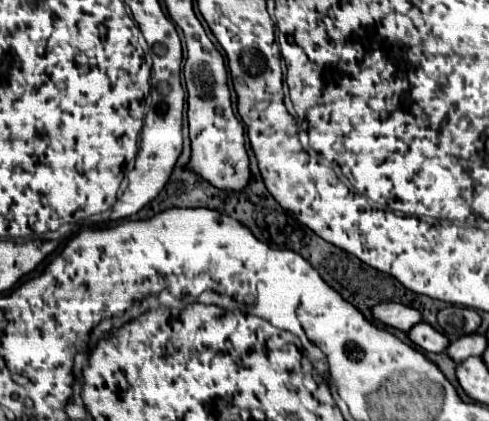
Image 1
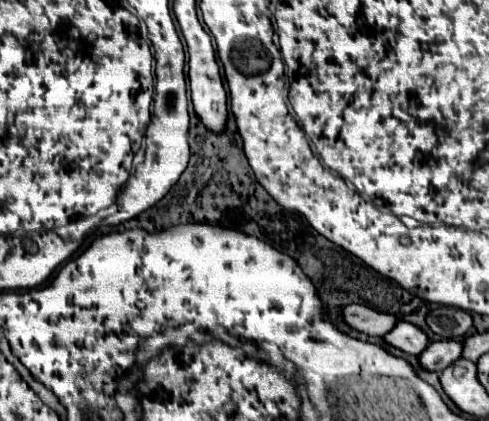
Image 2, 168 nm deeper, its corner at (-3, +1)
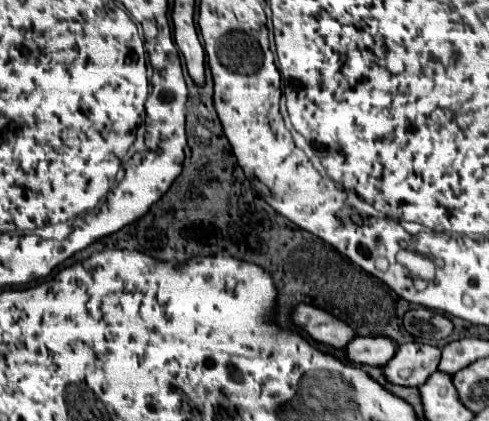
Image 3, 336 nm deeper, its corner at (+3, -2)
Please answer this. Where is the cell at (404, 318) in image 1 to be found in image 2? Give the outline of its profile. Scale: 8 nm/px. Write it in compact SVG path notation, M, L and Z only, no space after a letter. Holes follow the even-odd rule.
M347 305L347 307L341 307L341 311L343 311L343 321L351 329L371 335L371 337L375 337L375 335L381 337L381 335L389 333L389 329L393 329L397 323L397 319L393 315L379 313L375 309L363 307L363 305Z

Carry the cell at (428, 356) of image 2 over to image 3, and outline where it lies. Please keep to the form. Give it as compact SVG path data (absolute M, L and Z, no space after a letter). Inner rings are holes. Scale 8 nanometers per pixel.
M409 342L397 348L397 354L385 366L385 376L393 384L401 386L421 386L437 370L441 360L441 350L429 344Z

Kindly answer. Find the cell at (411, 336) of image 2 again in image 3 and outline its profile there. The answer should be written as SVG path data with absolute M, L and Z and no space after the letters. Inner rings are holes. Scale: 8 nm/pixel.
M361 336L349 342L347 358L357 364L383 366L397 352L397 344L387 336Z

